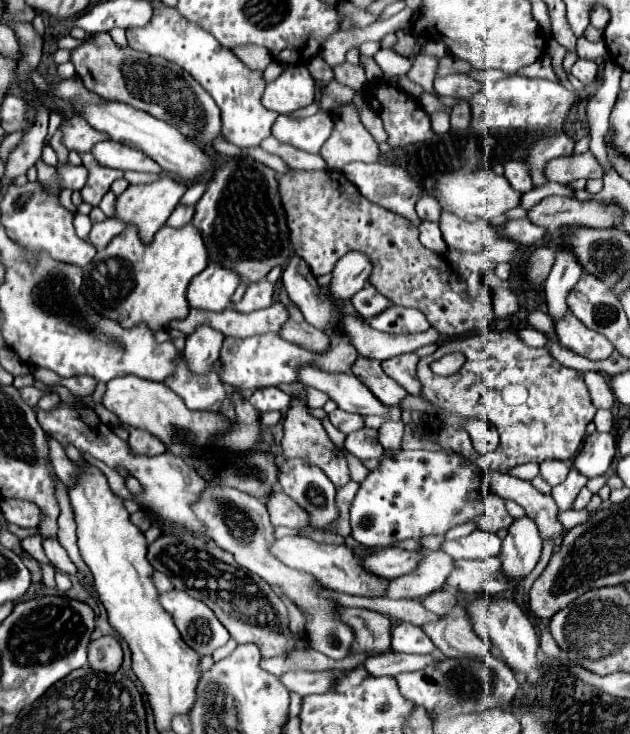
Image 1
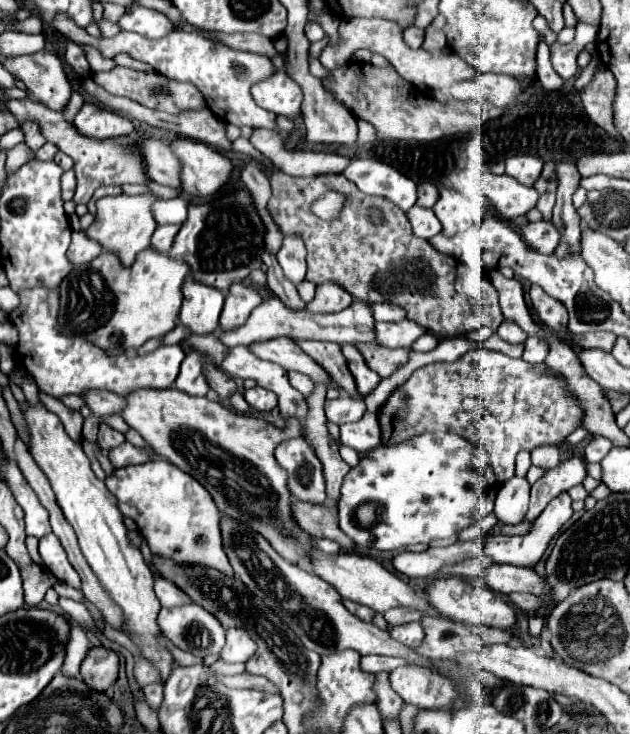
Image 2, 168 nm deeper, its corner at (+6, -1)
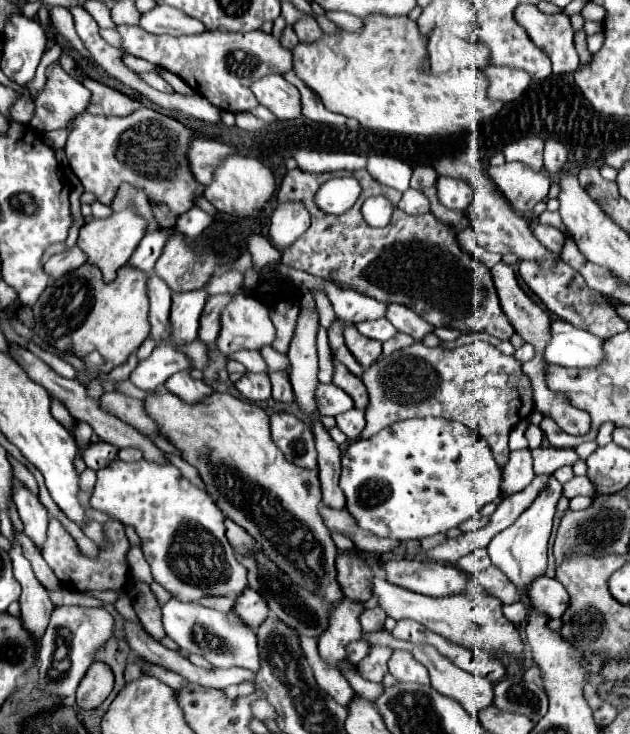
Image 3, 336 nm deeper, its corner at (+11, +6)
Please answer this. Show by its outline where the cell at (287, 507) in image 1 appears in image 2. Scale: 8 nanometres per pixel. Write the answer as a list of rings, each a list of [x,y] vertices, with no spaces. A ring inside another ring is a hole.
[[[294,501],[292,513],[298,525],[308,531],[314,537],[320,539],[332,539],[336,541],[342,549],[356,549],[356,543],[342,533],[338,527],[338,513],[336,505],[316,505],[316,503],[306,503],[306,501]]]

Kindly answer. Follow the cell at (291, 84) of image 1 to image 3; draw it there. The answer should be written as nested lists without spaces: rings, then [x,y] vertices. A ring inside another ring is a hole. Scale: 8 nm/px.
[[[281,74],[263,76],[261,80],[253,82],[251,90],[257,96],[259,104],[269,108],[279,120],[293,120],[301,116],[299,90]]]

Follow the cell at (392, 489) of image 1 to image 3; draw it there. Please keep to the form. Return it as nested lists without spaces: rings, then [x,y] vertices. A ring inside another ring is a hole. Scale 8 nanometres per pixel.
[[[413,418],[401,420],[381,430],[369,440],[355,440],[343,454],[341,490],[347,498],[347,510],[355,518],[357,526],[373,532],[375,536],[393,540],[419,540],[449,528],[479,514],[479,510],[497,500],[501,468],[495,464],[489,444],[483,436],[445,418]]]

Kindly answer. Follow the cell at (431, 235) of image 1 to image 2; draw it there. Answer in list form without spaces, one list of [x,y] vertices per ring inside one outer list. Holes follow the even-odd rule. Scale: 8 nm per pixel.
[[[412,207],[408,211],[408,219],[412,223],[412,231],[416,237],[422,237],[422,239],[430,239],[434,237],[436,233],[442,231],[442,225],[438,221],[438,217],[434,215],[434,211],[430,207]]]

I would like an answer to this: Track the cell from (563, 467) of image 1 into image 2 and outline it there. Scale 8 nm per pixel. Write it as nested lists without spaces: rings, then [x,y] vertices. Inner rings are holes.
[[[536,447],[532,451],[532,463],[544,469],[552,469],[560,463],[560,451],[558,447]]]

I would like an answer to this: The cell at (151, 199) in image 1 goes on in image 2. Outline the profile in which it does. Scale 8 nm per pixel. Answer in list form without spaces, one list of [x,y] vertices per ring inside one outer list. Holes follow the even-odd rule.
[[[118,195],[118,197],[104,197],[98,201],[98,213],[94,223],[84,231],[102,245],[102,251],[110,251],[118,255],[124,267],[130,267],[134,263],[134,257],[148,249],[150,237],[156,229],[156,221],[152,217],[152,203],[154,195]]]

